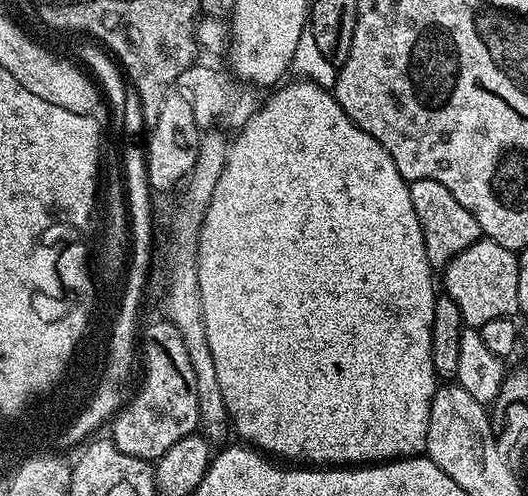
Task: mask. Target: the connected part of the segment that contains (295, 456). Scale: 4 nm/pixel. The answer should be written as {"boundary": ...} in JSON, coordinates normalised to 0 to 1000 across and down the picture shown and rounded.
{"boundary":[[[555,161],[555,163],[557,163],[557,165],[549,165],[549,163],[544,163],[544,165],[542,165],[542,167],[540,167],[540,169],[534,169],[534,171],[528,171],[528,173],[527,173],[527,175],[525,175],[525,179],[521,179],[521,181],[519,181],[519,183],[517,183],[517,188],[519,188],[519,185],[521,185],[521,190],[519,190],[519,192],[515,192],[515,194],[513,194],[513,198],[511,198],[511,200],[508,200],[508,202],[506,202],[506,206],[504,206],[504,200],[502,200],[502,204],[498,204],[498,206],[496,206],[496,208],[494,208],[494,212],[491,212],[491,214],[489,214],[489,218],[487,218],[487,222],[485,222],[485,224],[481,224],[481,228],[479,228],[479,230],[477,230],[477,232],[475,232],[475,234],[473,234],[473,236],[472,236],[472,238],[470,238],[470,240],[468,240],[468,244],[466,244],[466,246],[464,246],[464,248],[460,248],[460,252],[458,252],[458,254],[456,254],[456,256],[455,256],[455,260],[453,260],[453,262],[451,262],[451,264],[449,264],[449,270],[451,270],[451,280],[447,280],[447,282],[445,282],[445,286],[441,286],[441,284],[438,284],[438,286],[436,286],[436,288],[434,288],[434,294],[432,294],[432,308],[430,308],[430,315],[428,315],[428,337],[426,337],[426,339],[424,339],[424,347],[422,347],[422,349],[420,349],[420,353],[419,353],[419,355],[417,355],[417,363],[415,363],[415,365],[413,365],[413,369],[411,369],[411,371],[409,371],[409,379],[407,379],[407,381],[405,381],[405,385],[403,385],[403,387],[402,387],[402,399],[400,399],[400,403],[398,403],[398,409],[396,409],[396,411],[394,411],[394,419],[392,419],[392,421],[390,421],[390,429],[388,429],[388,431],[384,431],[384,433],[381,433],[381,440],[379,440],[379,454],[377,454],[377,456],[375,456],[375,458],[373,458],[373,464],[371,464],[371,470],[373,470],[373,476],[375,476],[375,492],[373,492],[373,498],[371,498],[371,538],[373,538],[373,573],[375,573],[375,581],[377,581],[377,585],[379,585],[379,613],[381,613],[381,615],[383,615],[383,635],[384,635],[384,637],[386,637],[386,669],[394,669],[394,704],[396,704],[396,708],[400,708],[400,710],[402,710],[402,728],[403,728],[403,732],[407,732],[407,734],[409,734],[409,766],[417,766],[417,790],[419,790],[419,792],[420,792],[420,796],[422,796],[422,798],[424,798],[424,815],[426,815],[426,817],[428,817],[428,831],[430,831],[430,837],[432,837],[432,843],[434,843],[434,849],[436,849],[436,851],[438,851],[438,853],[439,853],[439,867],[441,867],[441,873],[443,873],[443,867],[445,867],[445,871],[447,871],[447,873],[451,873],[451,875],[453,875],[453,879],[455,879],[455,881],[458,881],[458,883],[453,883],[453,885],[456,885],[456,889],[458,889],[458,891],[460,891],[460,893],[466,893],[466,895],[472,895],[472,897],[473,897],[473,899],[475,899],[475,901],[479,901],[479,905],[483,905],[483,907],[487,907],[487,909],[491,909],[491,911],[494,911],[494,913],[498,913],[498,915],[502,915],[502,917],[506,917],[506,919],[509,919],[509,921],[511,921],[511,923],[513,923],[513,925],[519,925],[519,927],[540,927],[540,929],[542,929],[542,931],[544,931],[544,933],[549,933],[549,935],[593,935],[593,938],[595,938],[595,940],[597,940],[597,942],[602,942],[602,944],[669,944],[669,942],[674,942],[674,940],[684,940],[684,938],[688,938],[688,935],[714,935],[714,933],[718,933],[718,931],[737,931],[737,929],[741,929],[741,927],[752,927],[752,925],[758,925],[758,923],[788,923],[788,921],[794,921],[794,919],[799,919],[799,917],[805,917],[805,915],[807,915],[807,889],[809,889],[809,887],[811,887],[811,839],[813,839],[813,837],[814,837],[814,825],[816,825],[816,823],[818,823],[818,806],[820,806],[820,804],[822,804],[822,792],[826,792],[826,788],[830,788],[830,782],[831,782],[831,776],[833,776],[833,764],[831,764],[831,760],[830,760],[830,756],[826,756],[826,754],[824,754],[824,750],[822,750],[822,742],[820,742],[820,730],[818,730],[818,661],[820,661],[820,617],[822,617],[822,609],[824,609],[824,599],[826,599],[826,585],[822,585],[822,552],[824,552],[824,546],[822,546],[822,544],[820,544],[820,542],[818,542],[818,538],[816,538],[816,536],[814,536],[814,534],[813,534],[813,532],[811,532],[811,508],[809,508],[809,506],[807,506],[807,502],[805,502],[805,500],[803,500],[803,468],[801,468],[801,466],[799,466],[799,462],[797,462],[797,460],[795,460],[795,444],[788,444],[788,419],[780,419],[780,395],[778,395],[778,393],[777,393],[777,369],[775,369],[775,367],[771,367],[771,365],[769,365],[769,359],[767,359],[767,357],[765,357],[765,355],[758,355],[758,347],[756,347],[756,345],[754,345],[754,341],[752,341],[752,339],[750,339],[750,331],[748,331],[748,329],[746,329],[746,325],[744,325],[744,323],[742,323],[742,315],[735,315],[735,306],[727,306],[727,298],[725,298],[725,296],[723,296],[723,292],[720,292],[720,290],[718,290],[718,286],[716,286],[716,284],[712,284],[712,282],[710,282],[710,280],[708,280],[708,278],[706,278],[706,274],[703,274],[703,270],[699,270],[699,268],[697,268],[697,266],[689,266],[689,264],[688,264],[688,262],[686,262],[686,260],[684,260],[684,258],[682,258],[682,256],[680,256],[680,254],[678,254],[678,252],[674,252],[674,248],[670,248],[670,244],[667,244],[667,242],[665,242],[665,240],[663,240],[663,236],[659,236],[659,234],[657,234],[657,232],[655,232],[655,228],[653,228],[653,226],[652,226],[652,218],[644,218],[644,210],[642,210],[642,208],[640,208],[640,204],[636,204],[636,202],[634,202],[634,200],[633,200],[633,192],[631,192],[631,188],[627,188],[627,183],[625,183],[625,181],[623,181],[623,179],[619,179],[619,175],[614,175],[614,173],[602,173],[602,171],[598,171],[598,167],[595,167],[595,165],[581,165],[581,163],[578,163],[578,161]]]}

